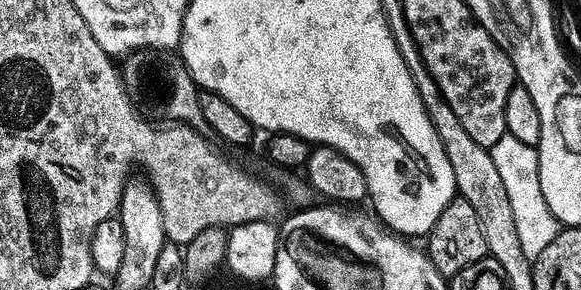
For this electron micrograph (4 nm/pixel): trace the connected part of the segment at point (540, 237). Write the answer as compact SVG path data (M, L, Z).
M507 135L496 143L496 147L489 150L492 159L495 160L497 170L500 171L501 178L504 179L504 188L508 191L508 200L512 202L512 212L516 215L516 231L520 235L520 247L524 247L524 255L533 263L537 261L544 251L552 244L552 239L556 239L560 232L560 226L556 215L548 207L548 199L544 199L544 191L540 187L540 159L538 150L525 143L520 143L519 139Z

